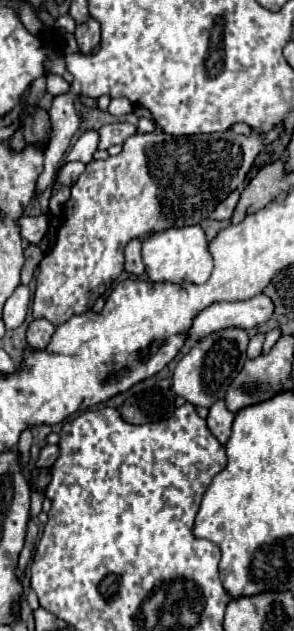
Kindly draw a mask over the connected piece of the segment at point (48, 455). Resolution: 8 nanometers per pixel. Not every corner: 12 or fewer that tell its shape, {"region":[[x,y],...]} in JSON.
{"region":[[44,446],[36,468],[50,468],[60,454],[58,446]]}

